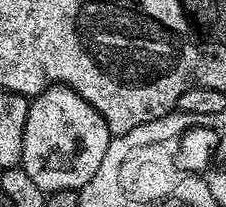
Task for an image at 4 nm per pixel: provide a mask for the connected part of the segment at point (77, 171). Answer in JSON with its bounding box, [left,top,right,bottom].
[22,84,111,190]

